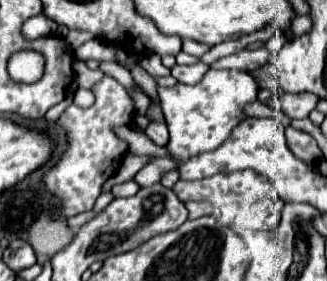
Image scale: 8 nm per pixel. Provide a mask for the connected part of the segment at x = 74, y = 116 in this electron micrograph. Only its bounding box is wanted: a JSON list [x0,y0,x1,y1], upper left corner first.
[44,78,134,216]

